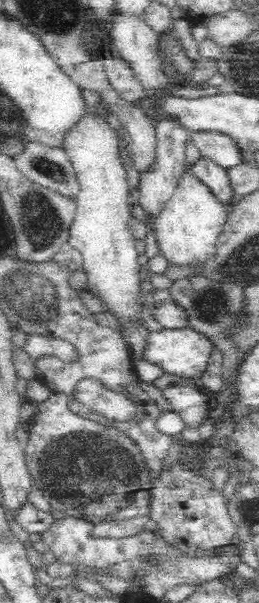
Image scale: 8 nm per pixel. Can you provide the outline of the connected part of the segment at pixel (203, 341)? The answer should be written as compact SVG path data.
M190 325L181 329L165 329L148 333L149 349L146 360L159 365L166 373L186 377L189 381L199 377L207 365L210 353L215 349L210 337L195 331Z

